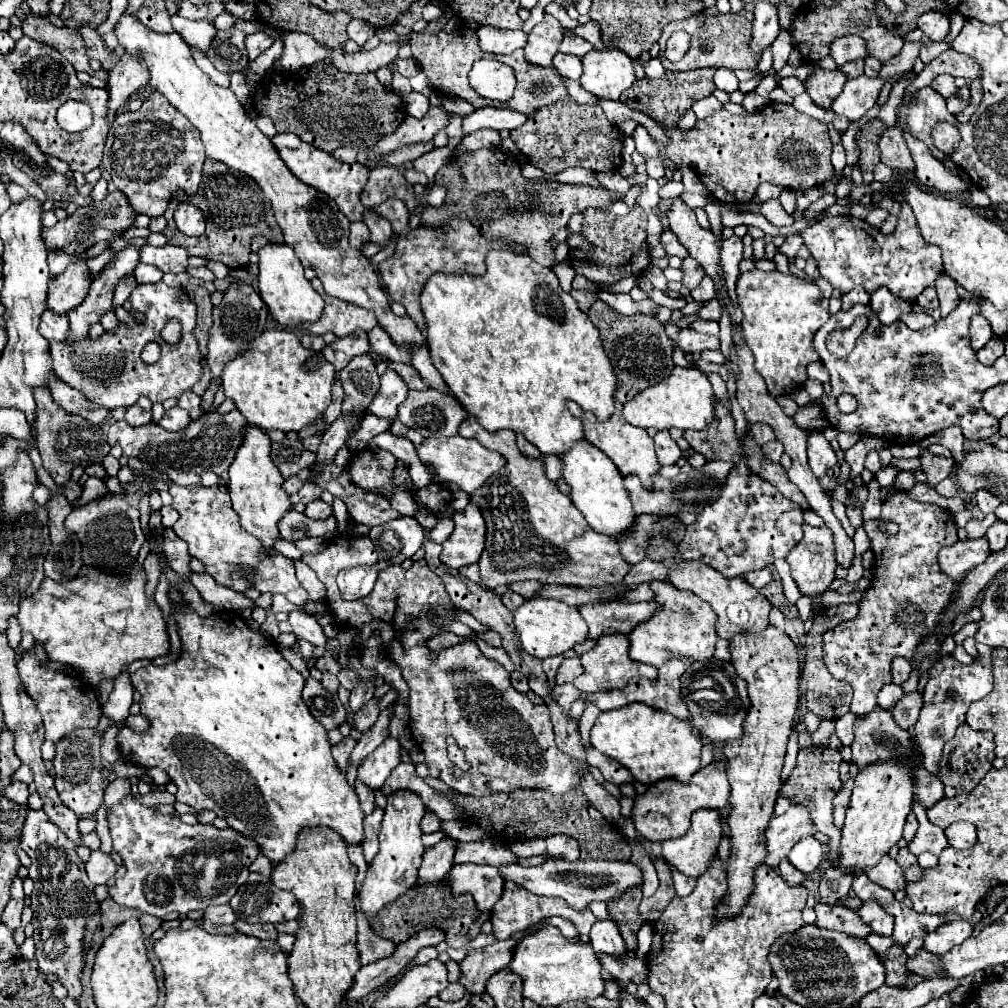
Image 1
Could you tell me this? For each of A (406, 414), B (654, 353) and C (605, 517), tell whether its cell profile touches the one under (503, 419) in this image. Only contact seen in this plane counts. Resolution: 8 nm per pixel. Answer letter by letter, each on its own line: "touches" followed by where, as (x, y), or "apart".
A: touches (459, 402)
B: touches (605, 354)
C: touches (569, 446)

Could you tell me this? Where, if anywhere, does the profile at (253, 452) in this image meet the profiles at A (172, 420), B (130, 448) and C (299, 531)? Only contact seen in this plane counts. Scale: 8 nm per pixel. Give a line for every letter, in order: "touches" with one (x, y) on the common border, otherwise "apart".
A: apart
B: touches (236, 450)
C: touches (280, 519)

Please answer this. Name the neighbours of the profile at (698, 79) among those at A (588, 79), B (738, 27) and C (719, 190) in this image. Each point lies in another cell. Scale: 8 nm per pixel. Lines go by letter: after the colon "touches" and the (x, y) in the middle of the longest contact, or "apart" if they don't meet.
A: touches (626, 89)
B: touches (692, 69)
C: touches (665, 124)

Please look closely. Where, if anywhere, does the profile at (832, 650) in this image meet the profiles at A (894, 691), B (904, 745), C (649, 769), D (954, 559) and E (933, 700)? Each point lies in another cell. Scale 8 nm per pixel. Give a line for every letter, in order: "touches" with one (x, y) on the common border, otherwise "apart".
A: touches (879, 690)
B: touches (867, 712)
C: apart
D: touches (938, 563)
E: apart

